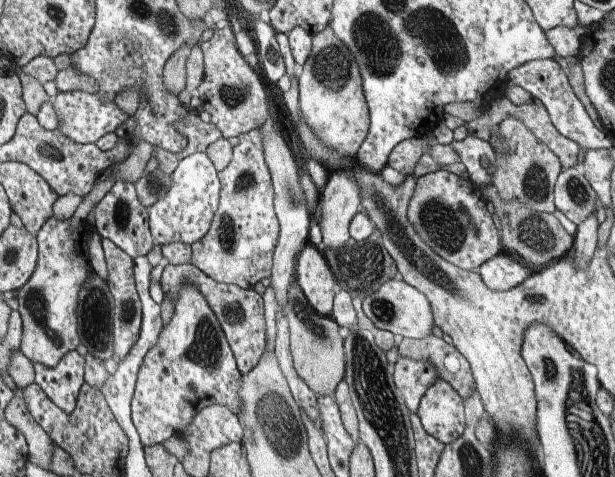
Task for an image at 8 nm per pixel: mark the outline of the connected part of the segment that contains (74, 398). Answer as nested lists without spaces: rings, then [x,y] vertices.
[[[71,351],[54,368],[33,363],[35,382],[65,413],[74,412],[78,406],[79,393],[85,384],[84,362],[77,351]]]

